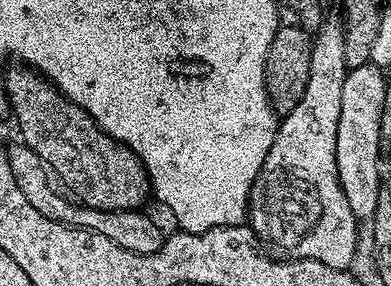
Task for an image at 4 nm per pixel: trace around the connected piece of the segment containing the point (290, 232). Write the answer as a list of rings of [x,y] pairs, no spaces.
[[[327,17],[310,46],[308,86],[304,86],[304,94],[300,102],[296,102],[296,110],[281,117],[272,150],[268,150],[268,158],[264,158],[264,166],[252,186],[248,201],[248,226],[259,241],[267,245],[275,244],[282,251],[279,253],[291,260],[315,260],[324,262],[324,266],[344,269],[349,269],[356,254],[360,231],[360,221],[352,214],[348,198],[344,198],[336,170],[336,130],[340,126],[340,101],[344,99],[344,78],[347,71],[343,23],[339,17]]]

